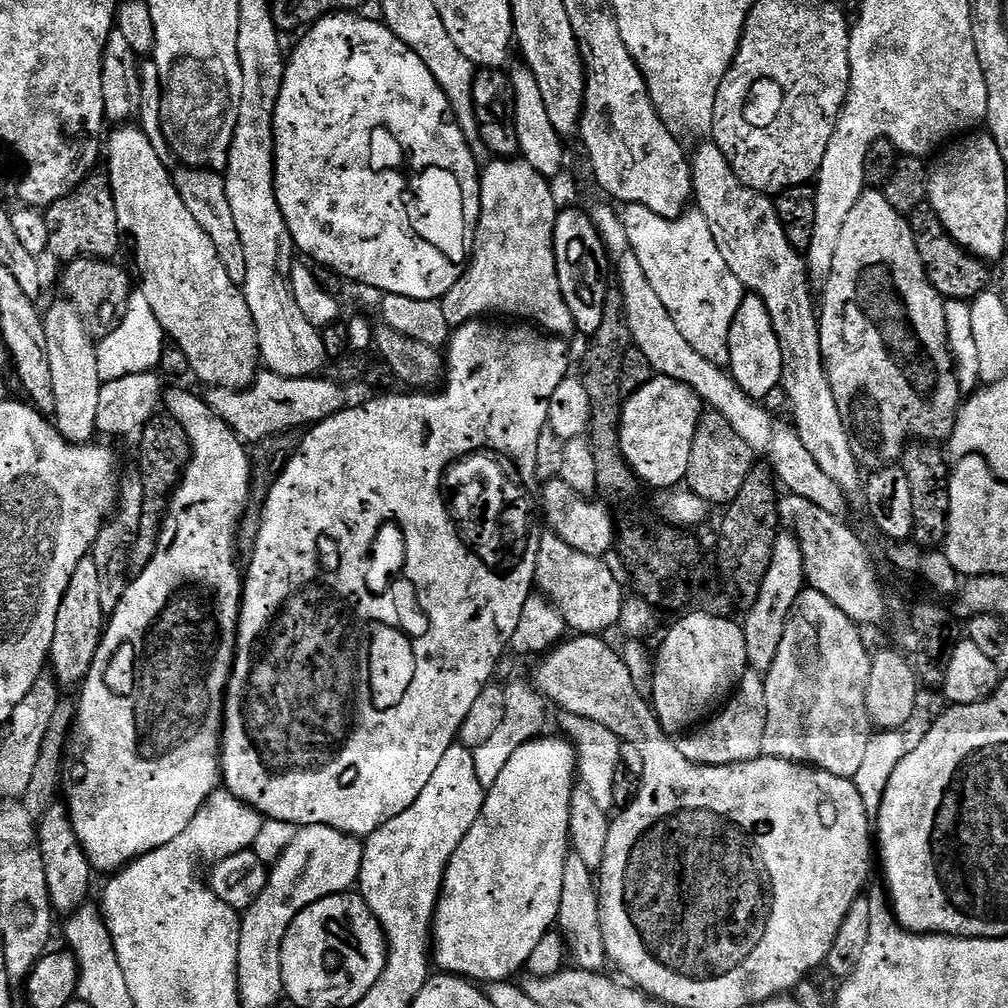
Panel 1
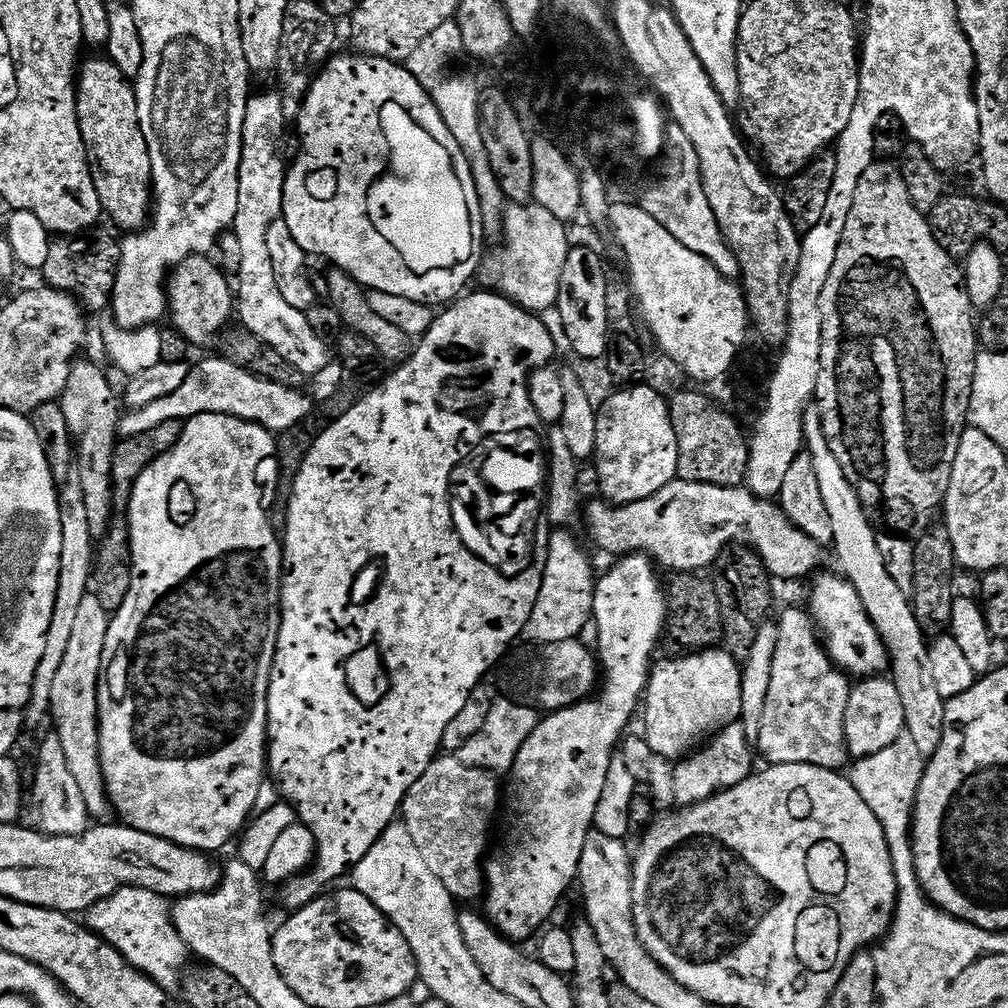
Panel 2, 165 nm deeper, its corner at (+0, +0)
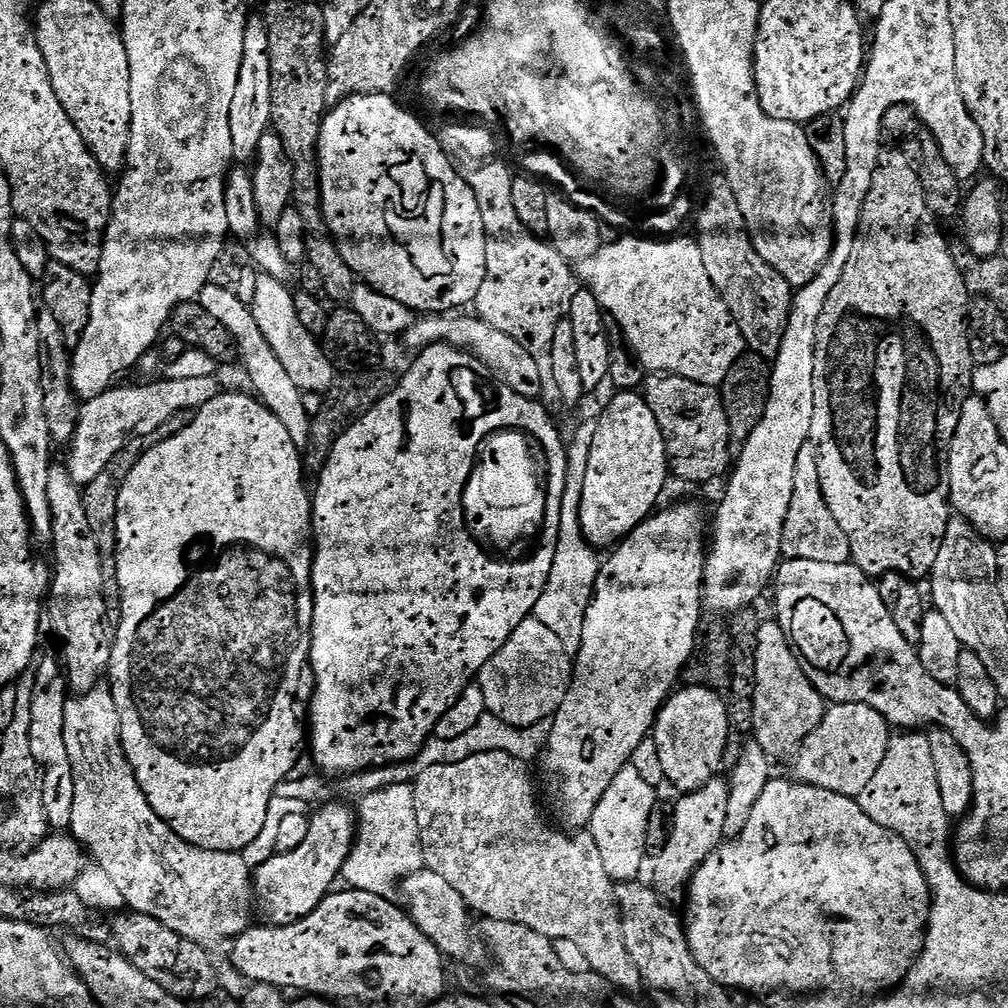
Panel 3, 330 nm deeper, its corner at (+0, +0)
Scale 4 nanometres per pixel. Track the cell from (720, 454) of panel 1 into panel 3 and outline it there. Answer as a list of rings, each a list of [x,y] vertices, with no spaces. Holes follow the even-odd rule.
[[[652,374],[642,385],[642,395],[654,413],[658,430],[662,430],[668,467],[675,479],[677,476],[688,484],[708,484],[729,471],[734,460],[730,454],[730,422],[726,422],[726,410],[716,388],[681,376]]]

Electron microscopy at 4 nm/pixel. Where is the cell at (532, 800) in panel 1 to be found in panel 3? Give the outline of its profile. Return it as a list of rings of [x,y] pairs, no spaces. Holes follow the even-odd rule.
[[[676,504],[673,508],[661,507],[659,511],[643,520],[628,536],[611,549],[609,560],[605,559],[600,565],[600,573],[596,579],[596,588],[592,592],[583,623],[582,644],[574,656],[572,669],[572,685],[562,702],[562,706],[552,717],[553,728],[549,740],[544,743],[544,751],[539,757],[541,764],[548,772],[556,772],[556,816],[559,827],[564,830],[584,830],[591,825],[592,815],[606,790],[610,790],[610,782],[618,778],[623,768],[629,767],[634,750],[638,750],[638,742],[642,742],[651,733],[656,716],[664,701],[672,695],[681,679],[683,670],[692,659],[692,651],[696,645],[696,633],[702,619],[702,585],[704,582],[704,561],[706,559],[706,528],[700,512],[692,504]]]

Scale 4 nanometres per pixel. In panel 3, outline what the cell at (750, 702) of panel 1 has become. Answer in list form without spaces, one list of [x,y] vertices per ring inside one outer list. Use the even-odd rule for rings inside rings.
[[[713,778],[693,792],[683,793],[673,808],[670,808],[668,841],[662,851],[655,853],[656,869],[651,883],[661,897],[676,896],[685,891],[697,866],[703,862],[724,839],[726,805],[730,802],[728,781]]]

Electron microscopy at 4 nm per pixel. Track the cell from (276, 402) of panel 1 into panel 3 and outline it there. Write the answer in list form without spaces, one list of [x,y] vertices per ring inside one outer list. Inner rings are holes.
[[[216,376],[210,378],[157,378],[153,384],[132,384],[129,388],[113,386],[102,394],[80,404],[80,417],[70,443],[67,445],[66,467],[70,478],[81,486],[94,482],[106,462],[114,458],[123,448],[137,438],[149,438],[167,420],[175,418],[179,412],[195,413],[206,402],[220,395],[222,385]]]

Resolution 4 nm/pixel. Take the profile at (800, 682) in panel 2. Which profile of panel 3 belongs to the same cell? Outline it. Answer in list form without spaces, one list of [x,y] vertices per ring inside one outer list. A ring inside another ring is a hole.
[[[769,618],[759,625],[756,634],[757,678],[753,696],[754,743],[768,757],[795,753],[812,731],[820,725],[826,711],[823,694],[806,678],[787,631],[775,619]]]

